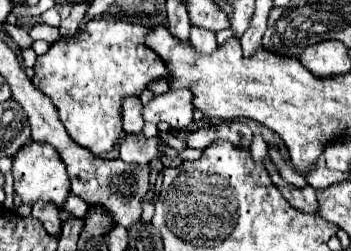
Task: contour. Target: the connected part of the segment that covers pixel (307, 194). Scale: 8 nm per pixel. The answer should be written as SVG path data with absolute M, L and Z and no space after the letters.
M268 165L268 173L270 173L270 179L276 183L276 187L282 191L282 195L292 207L298 207L298 211L304 211L304 213L314 213L314 215L318 213L316 211L316 191L310 185L306 185L302 191L296 191L290 183L286 183L280 177L274 165Z

